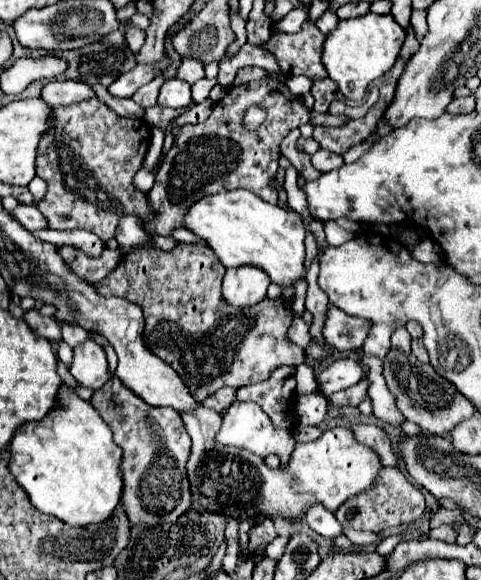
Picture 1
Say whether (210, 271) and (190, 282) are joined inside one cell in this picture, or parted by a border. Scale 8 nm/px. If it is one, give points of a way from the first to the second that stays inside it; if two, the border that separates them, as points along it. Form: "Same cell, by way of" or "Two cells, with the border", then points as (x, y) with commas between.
Same cell, by way of (197, 288)

